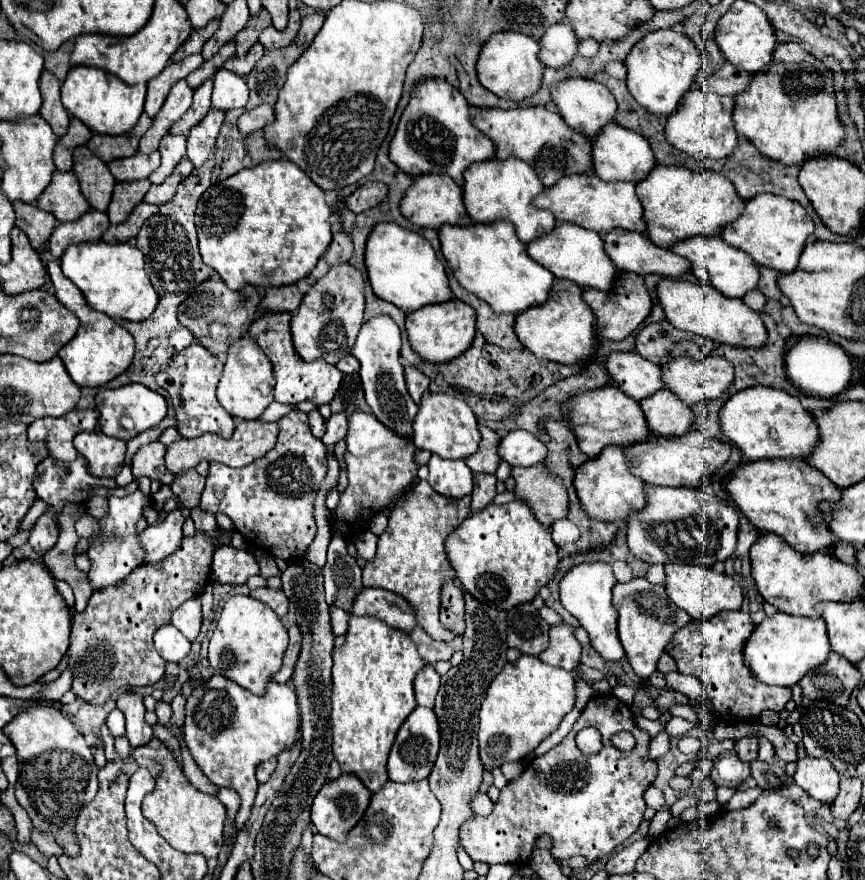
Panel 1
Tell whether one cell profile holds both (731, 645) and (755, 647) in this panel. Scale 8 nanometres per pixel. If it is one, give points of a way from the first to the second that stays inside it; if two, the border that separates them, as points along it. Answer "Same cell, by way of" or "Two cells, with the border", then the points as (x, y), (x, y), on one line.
Two cells, with the border (755, 625), (754, 630), (752, 630), (743, 647), (744, 664), (760, 682), (770, 686), (791, 688)

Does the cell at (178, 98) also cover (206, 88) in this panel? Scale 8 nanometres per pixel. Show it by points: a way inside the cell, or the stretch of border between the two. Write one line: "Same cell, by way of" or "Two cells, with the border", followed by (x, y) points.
Two cells, with the border (169, 133), (170, 128), (182, 118), (192, 105), (193, 91)

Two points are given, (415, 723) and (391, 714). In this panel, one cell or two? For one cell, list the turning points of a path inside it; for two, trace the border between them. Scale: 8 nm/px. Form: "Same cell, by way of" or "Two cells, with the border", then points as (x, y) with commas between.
Two cells, with the border (389, 779), (387, 761), (394, 740), (400, 726), (402, 726), (404, 720), (408, 718), (417, 705)

